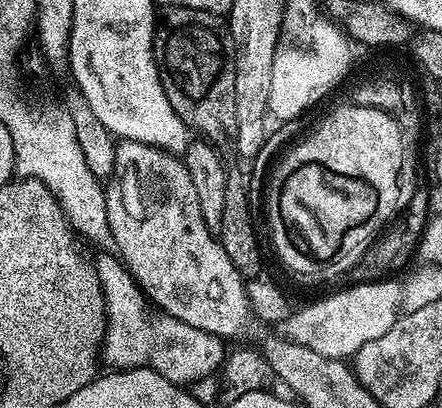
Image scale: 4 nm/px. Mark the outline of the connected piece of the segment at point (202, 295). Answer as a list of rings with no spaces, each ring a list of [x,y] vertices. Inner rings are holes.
[[[119,140],[115,144],[114,150],[116,151],[114,172],[105,186],[108,227],[112,231],[114,249],[117,256],[120,258],[122,264],[125,265],[130,276],[138,284],[139,289],[146,294],[147,298],[161,312],[180,319],[180,323],[188,323],[188,327],[200,327],[200,331],[208,331],[208,335],[216,335],[223,339],[244,336],[253,325],[256,325],[256,318],[251,312],[249,296],[246,294],[247,282],[244,280],[244,276],[240,270],[232,265],[232,260],[228,259],[224,247],[216,239],[215,234],[206,226],[206,220],[200,211],[200,199],[196,199],[196,183],[192,183],[192,175],[188,171],[185,160],[179,159],[173,153],[167,153],[165,149],[158,149],[154,145],[145,145],[144,143],[136,143],[135,141]]]

